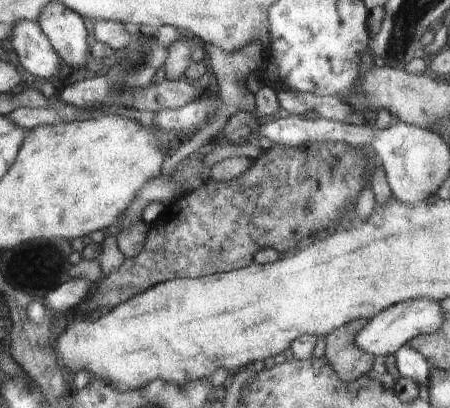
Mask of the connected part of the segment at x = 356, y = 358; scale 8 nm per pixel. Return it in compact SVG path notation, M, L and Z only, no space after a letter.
M363 319L352 320L351 323L344 324L343 327L324 336L324 358L344 381L372 374L375 356L361 350L354 341L366 323Z

